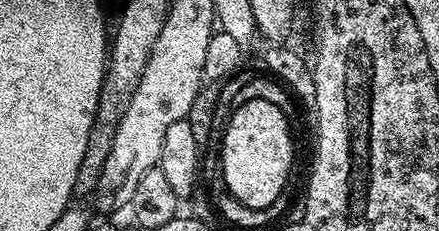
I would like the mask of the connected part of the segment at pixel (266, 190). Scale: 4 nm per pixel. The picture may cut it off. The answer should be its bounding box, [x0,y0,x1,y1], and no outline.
[221,99,290,209]

